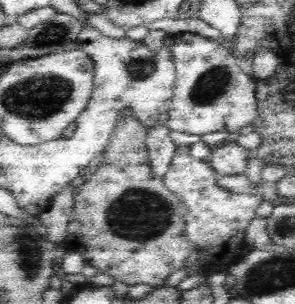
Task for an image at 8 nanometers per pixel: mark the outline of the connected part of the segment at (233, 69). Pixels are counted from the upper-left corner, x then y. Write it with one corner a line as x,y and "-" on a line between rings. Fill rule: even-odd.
179,32
172,36
172,42
169,49
176,75
171,108
168,112
170,118
166,122
167,128
176,132
202,136
202,134
222,132
222,130
230,133
237,132
244,126
253,124
258,117
255,79
242,72
231,52
224,48
220,41
206,39
193,32

